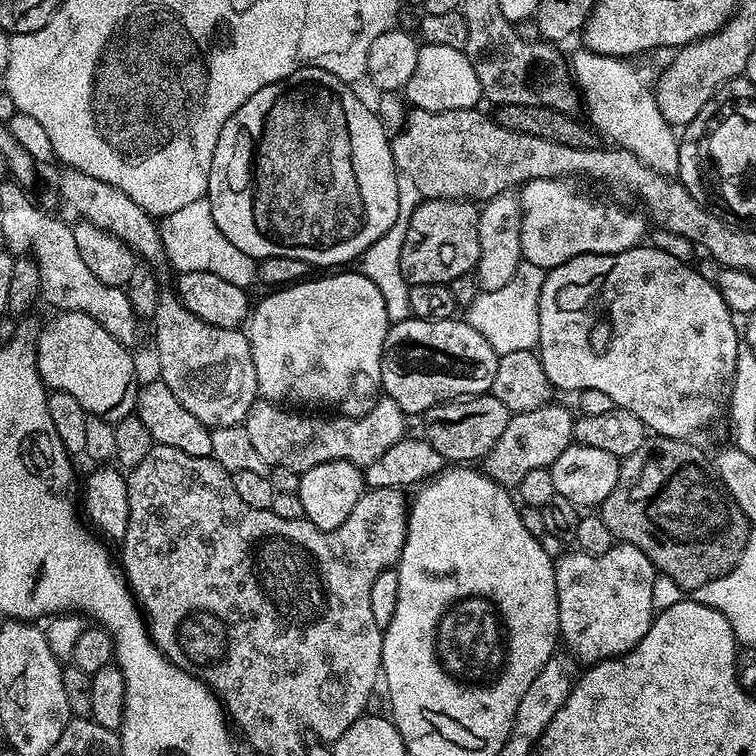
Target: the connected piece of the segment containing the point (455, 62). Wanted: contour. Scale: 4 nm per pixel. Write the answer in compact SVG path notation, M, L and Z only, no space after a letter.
M426 43L420 44L418 66L414 66L414 74L410 74L410 82L406 82L402 96L412 108L421 108L427 112L476 108L482 100L478 75L465 49Z

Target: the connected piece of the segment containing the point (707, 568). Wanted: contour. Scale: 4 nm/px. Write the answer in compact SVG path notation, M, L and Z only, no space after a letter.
M665 436L645 439L634 454L621 459L614 490L610 490L608 497L598 505L598 514L602 522L610 526L613 538L638 546L638 550L650 558L657 573L669 576L681 590L695 590L729 572L738 562L750 531L748 519L714 479L709 465L707 468L696 460L688 460L684 464L684 451L688 446L688 440L671 440Z

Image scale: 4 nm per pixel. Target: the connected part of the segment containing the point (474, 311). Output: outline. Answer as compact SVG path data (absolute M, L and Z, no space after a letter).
M521 262L514 278L502 290L481 291L474 302L467 305L466 319L490 346L501 356L514 354L514 350L533 351L540 342L540 299L544 285L545 269Z

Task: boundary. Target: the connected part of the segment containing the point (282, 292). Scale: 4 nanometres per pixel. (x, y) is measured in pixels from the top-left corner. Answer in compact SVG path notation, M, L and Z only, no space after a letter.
M340 270L337 276L320 276L317 275L315 278L309 278L306 280L300 281L299 284L289 284L283 288L278 288L272 291L269 291L267 294L268 297L261 302L260 305L253 307L250 312L250 319L246 324L246 335L248 341L250 342L250 354L254 358L254 374L258 374L258 393L263 399L271 400L273 404L279 404L281 406L304 406L300 404L321 404L321 409L324 410L335 410L339 415L342 416L365 416L370 414L370 410L374 410L374 406L382 398L382 389L380 386L380 379L382 378L382 346L386 342L386 334L390 327L390 321L388 315L386 314L386 302L382 302L382 293L379 292L378 286L374 286L374 282L370 282L370 278L364 276L363 271L356 270L356 272L344 272L348 270Z

